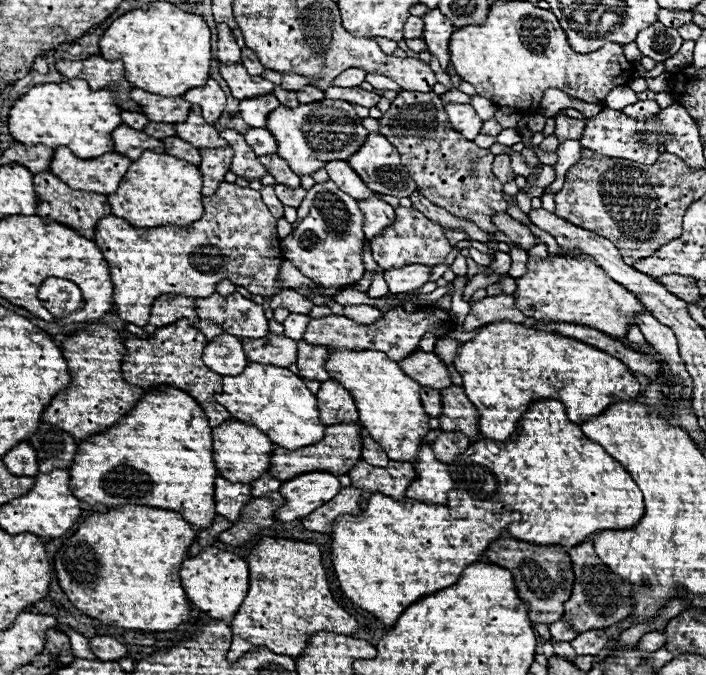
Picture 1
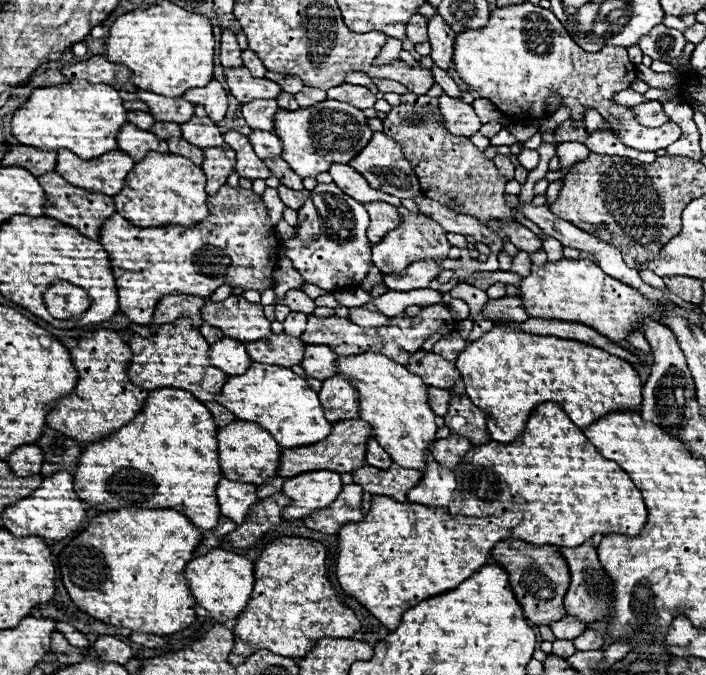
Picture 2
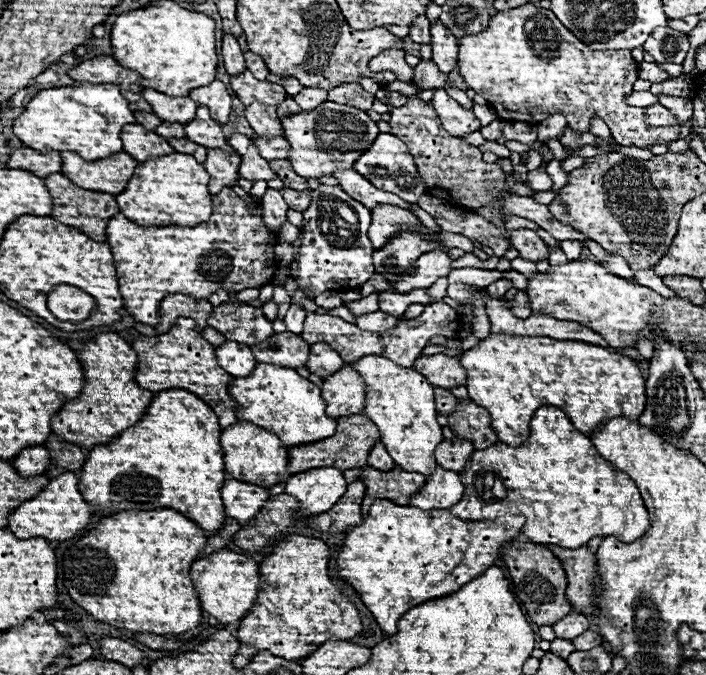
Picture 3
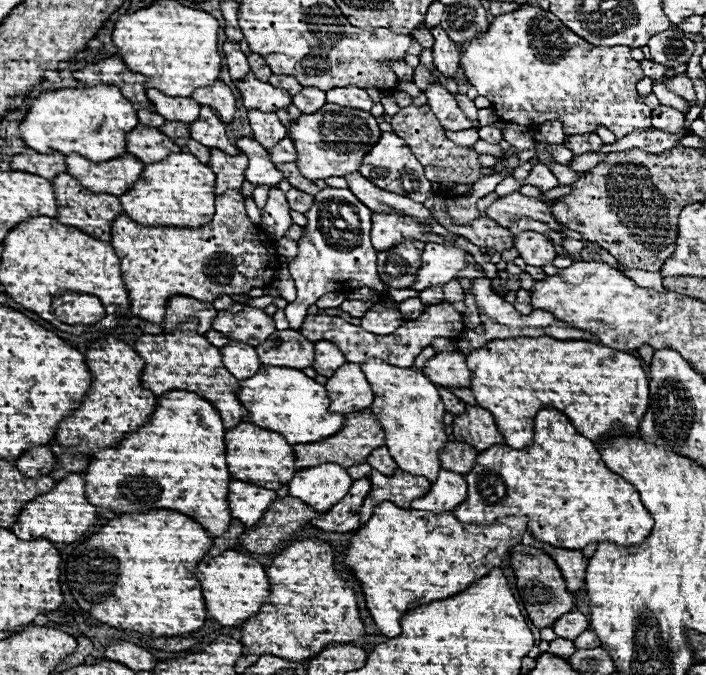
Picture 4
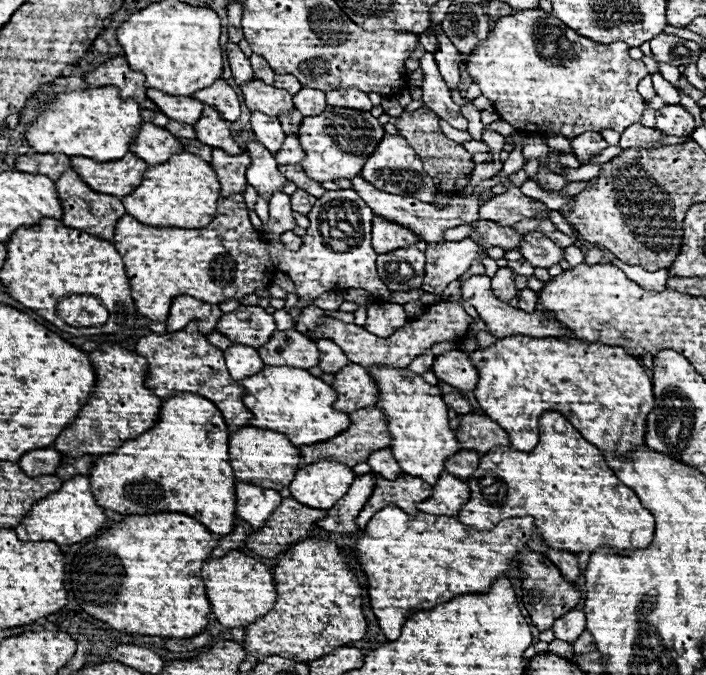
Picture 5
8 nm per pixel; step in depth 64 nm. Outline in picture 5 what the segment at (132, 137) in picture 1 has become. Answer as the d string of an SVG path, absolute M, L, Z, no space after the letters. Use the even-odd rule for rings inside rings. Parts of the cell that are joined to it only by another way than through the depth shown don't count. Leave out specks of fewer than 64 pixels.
M144 122L140 134L136 136L136 142L132 144L132 152L140 156L148 166L152 166L166 162L172 154L184 152L184 148L178 138L172 136L166 128L158 128Z

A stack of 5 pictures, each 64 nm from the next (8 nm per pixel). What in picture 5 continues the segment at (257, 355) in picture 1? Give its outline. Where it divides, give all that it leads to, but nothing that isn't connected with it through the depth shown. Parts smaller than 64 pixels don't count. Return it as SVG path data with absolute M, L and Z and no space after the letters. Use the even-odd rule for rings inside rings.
M298 330L276 332L266 346L258 348L258 352L266 366L292 366L308 370L320 362L316 340L300 334Z

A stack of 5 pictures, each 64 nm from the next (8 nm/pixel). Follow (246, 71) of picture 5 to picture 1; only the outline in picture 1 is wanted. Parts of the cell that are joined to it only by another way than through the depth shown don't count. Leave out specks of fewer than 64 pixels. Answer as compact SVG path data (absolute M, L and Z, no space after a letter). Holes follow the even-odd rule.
M218 24L218 60L222 64L240 64L240 48L226 24Z

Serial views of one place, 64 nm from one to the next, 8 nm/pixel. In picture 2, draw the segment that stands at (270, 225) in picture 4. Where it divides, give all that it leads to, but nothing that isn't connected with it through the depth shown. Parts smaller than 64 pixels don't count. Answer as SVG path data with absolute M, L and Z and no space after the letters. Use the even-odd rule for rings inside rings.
M266 188L264 194L262 194L262 200L264 200L266 208L268 208L268 216L270 216L272 224L276 226L276 224L282 220L282 212L284 212L284 208L286 208L286 206L282 204L280 196L278 196L278 190L276 190L276 188Z

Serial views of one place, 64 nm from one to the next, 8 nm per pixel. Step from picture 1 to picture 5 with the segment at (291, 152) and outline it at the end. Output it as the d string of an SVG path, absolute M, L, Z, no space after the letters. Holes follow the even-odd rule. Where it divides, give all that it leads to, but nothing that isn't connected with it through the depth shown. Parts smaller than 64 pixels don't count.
M326 106L324 114L304 118L298 130L298 138L302 148L306 150L302 168L316 182L328 180L352 180L362 172L364 162L372 156L380 140L384 138L384 128L370 112L362 110L340 110L334 106Z

